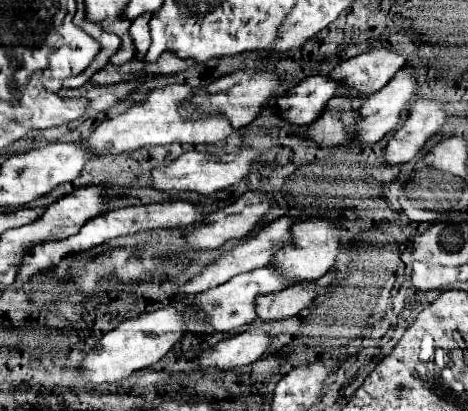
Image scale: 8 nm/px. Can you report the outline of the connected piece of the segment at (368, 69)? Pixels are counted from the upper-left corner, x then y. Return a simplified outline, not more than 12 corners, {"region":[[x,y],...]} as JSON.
{"region":[[392,48],[338,64],[330,76],[346,90],[374,94],[406,64]]}

